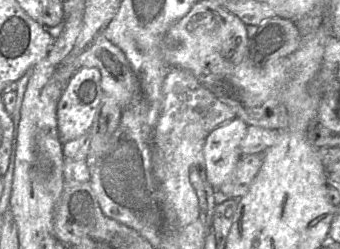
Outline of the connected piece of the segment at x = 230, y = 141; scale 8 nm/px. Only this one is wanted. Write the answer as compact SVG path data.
M235 117L217 126L205 139L206 176L216 191L229 181L241 158L240 144L247 128L242 119Z

